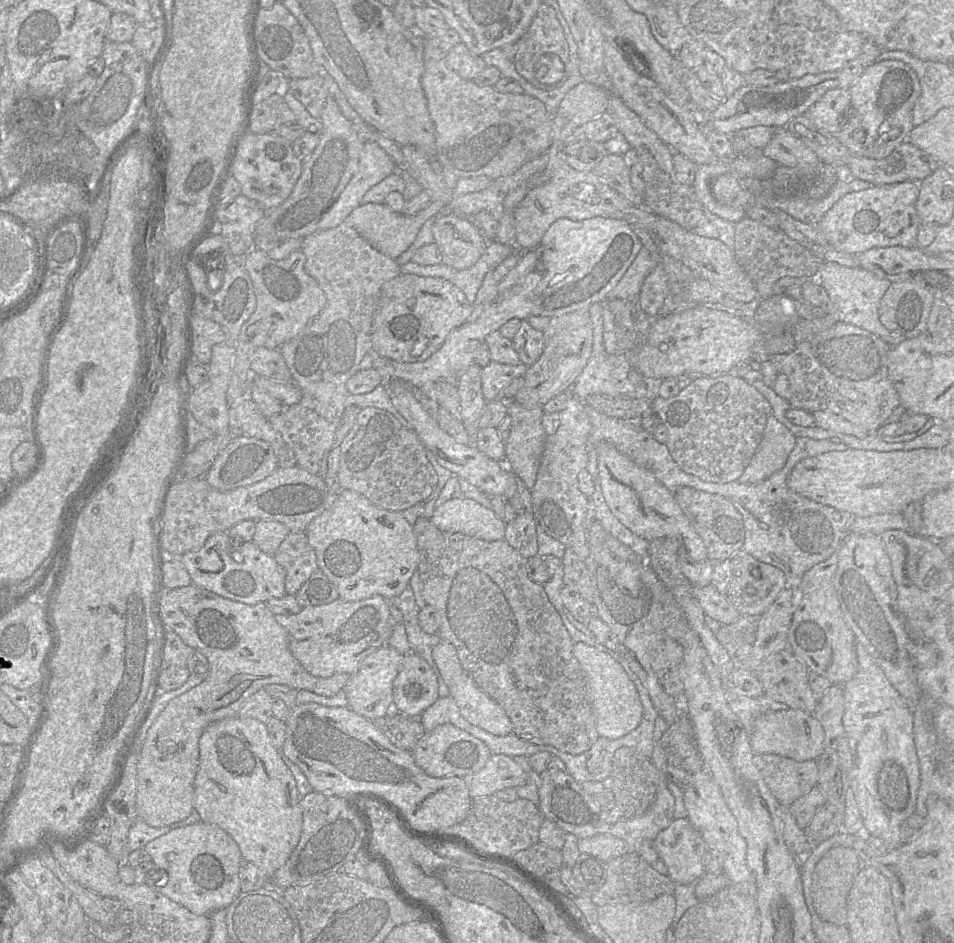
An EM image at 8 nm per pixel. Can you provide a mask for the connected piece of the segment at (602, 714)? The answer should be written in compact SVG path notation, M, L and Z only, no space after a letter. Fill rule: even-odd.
M581 642L574 643L573 652L585 676L586 696L599 736L617 739L637 728L643 717L643 706L623 666L608 654Z

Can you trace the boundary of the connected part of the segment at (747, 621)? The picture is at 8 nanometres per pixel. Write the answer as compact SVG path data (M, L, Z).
M741 614L734 623L721 625L715 633L719 643L734 661L751 652L757 636L759 619L760 616Z

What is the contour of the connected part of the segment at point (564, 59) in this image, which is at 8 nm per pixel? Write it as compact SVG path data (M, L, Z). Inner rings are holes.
M543 1L528 28L518 38L513 58L516 71L531 84L551 89L565 75L569 62L568 44L553 8Z

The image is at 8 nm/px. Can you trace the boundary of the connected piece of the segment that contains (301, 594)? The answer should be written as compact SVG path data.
M317 569L295 594L300 606L322 605L339 598L339 593L333 582Z

